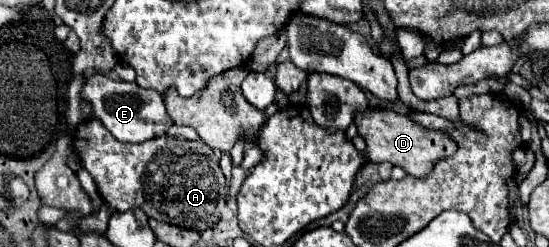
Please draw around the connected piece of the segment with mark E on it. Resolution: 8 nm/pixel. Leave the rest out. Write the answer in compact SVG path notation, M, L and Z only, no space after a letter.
M94 73L84 81L80 101L88 101L92 105L90 119L102 121L104 127L122 143L142 143L154 139L156 135L166 133L172 125L172 119L166 115L164 99L156 91L142 89L136 83L116 81L104 73Z

